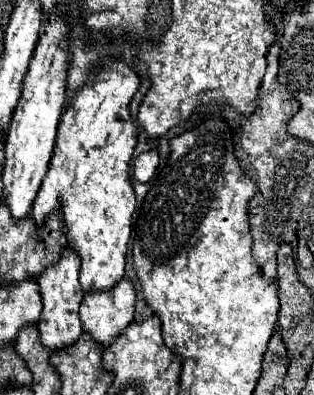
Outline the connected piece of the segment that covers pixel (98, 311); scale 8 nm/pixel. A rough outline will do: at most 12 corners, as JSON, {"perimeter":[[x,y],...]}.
{"perimeter":[[123,276],[111,290],[87,292],[85,330],[111,344],[133,322],[135,288]]}

